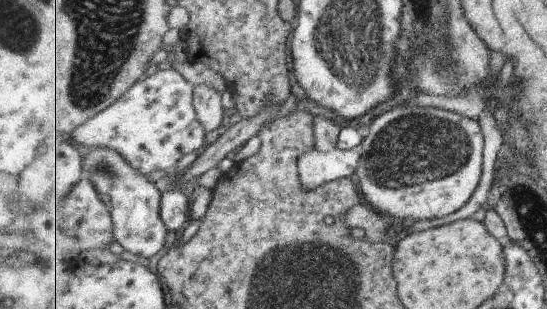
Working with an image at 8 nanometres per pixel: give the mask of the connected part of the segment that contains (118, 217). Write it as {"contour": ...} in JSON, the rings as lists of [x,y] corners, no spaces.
{"contour":[[[110,148],[85,150],[83,158],[84,177],[89,177],[102,193],[111,195],[113,201],[114,234],[125,250],[146,258],[158,256],[168,242],[168,226],[162,220],[162,192],[159,182],[153,182],[142,172],[138,172],[120,152]]]}

